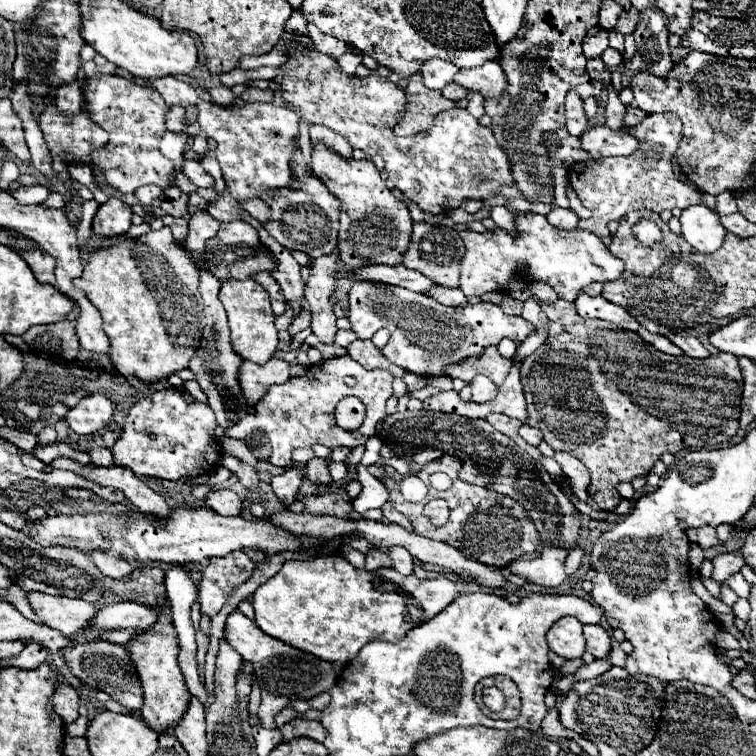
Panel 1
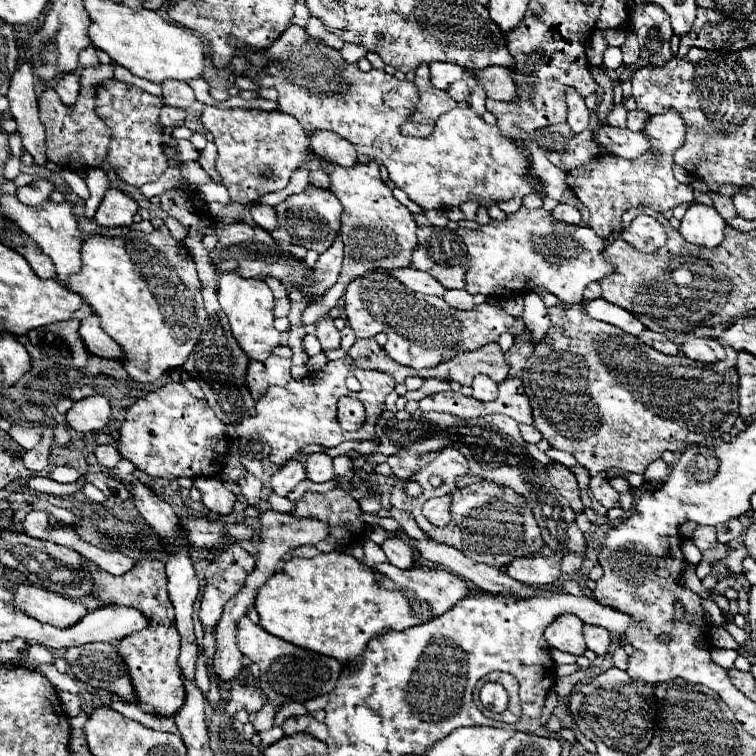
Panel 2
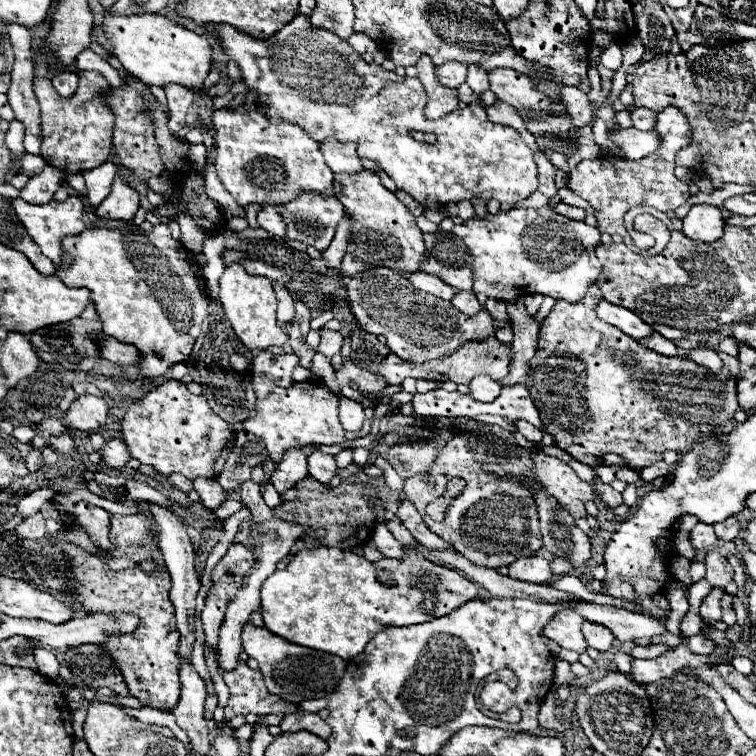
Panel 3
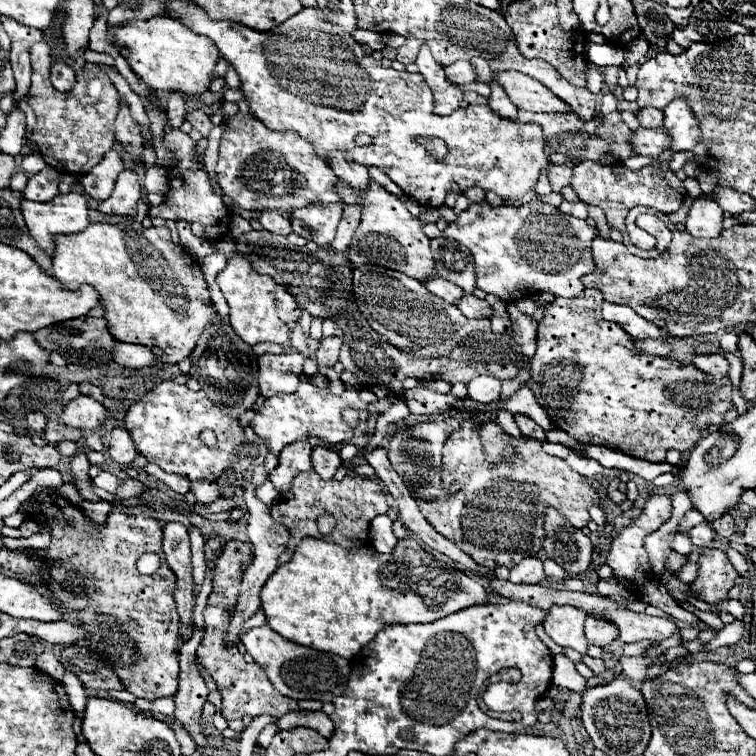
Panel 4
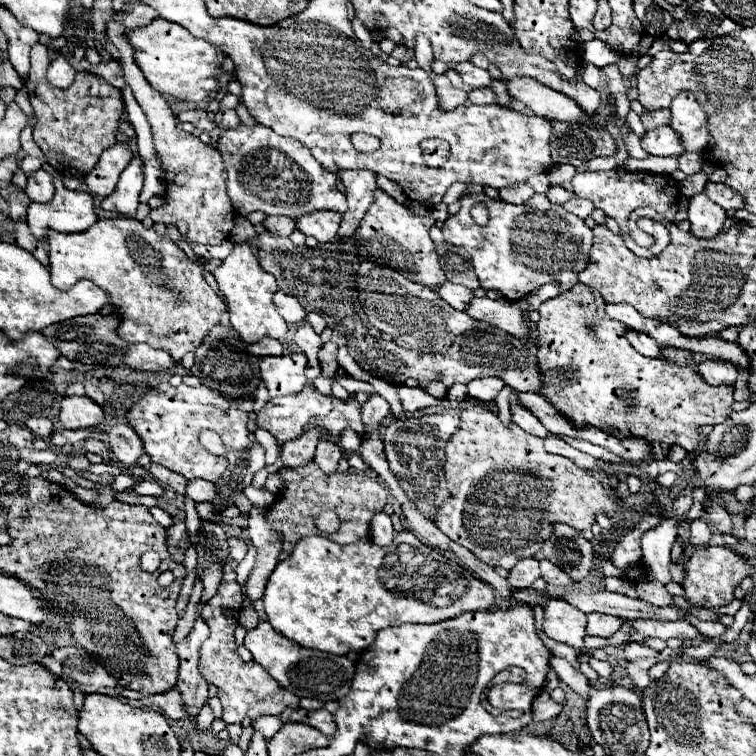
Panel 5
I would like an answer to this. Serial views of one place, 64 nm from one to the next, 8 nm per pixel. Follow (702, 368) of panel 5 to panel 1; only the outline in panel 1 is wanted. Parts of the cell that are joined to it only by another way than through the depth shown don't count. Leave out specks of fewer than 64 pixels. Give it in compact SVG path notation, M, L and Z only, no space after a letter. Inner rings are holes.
M672 332L672 334L666 334L666 338L670 342L674 342L678 348L682 348L684 354L690 356L690 358L706 358L706 356L710 356L710 352L700 344L700 340L696 336L682 336L682 334Z

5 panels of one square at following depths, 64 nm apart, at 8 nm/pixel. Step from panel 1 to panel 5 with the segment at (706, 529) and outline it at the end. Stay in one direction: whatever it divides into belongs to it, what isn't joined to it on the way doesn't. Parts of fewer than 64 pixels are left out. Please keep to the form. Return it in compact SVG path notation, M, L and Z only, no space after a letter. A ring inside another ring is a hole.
M696 520L690 524L690 542L694 546L708 546L710 538L712 538L712 530L704 520Z

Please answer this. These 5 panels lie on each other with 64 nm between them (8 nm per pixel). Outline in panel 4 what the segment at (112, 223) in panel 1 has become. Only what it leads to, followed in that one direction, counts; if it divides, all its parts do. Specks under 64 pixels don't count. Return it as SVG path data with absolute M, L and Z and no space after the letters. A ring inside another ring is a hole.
M124 170L116 178L116 186L112 196L100 202L98 210L104 214L118 214L118 216L136 216L136 204L140 200L140 184L132 170Z

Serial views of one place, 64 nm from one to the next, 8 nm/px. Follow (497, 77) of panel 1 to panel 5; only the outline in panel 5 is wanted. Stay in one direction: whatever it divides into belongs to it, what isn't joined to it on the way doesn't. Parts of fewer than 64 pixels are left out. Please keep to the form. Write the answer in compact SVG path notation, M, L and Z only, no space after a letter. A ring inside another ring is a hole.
M516 76L516 78L504 78L504 80L508 86L508 94L520 100L522 104L526 104L526 108L530 108L538 116L560 120L560 122L580 122L580 124L588 124L588 120L592 118L584 114L580 106L576 106L576 102L572 102L570 98L564 98L564 94L540 84L534 78Z

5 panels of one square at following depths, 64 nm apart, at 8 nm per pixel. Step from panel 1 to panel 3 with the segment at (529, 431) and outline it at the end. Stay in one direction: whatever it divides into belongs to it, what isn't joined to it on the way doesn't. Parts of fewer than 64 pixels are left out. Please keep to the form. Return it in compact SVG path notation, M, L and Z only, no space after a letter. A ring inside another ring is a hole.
M516 422L516 428L518 428L518 432L526 438L526 440L530 440L530 442L534 442L534 444L540 444L540 440L542 440L542 432L540 432L540 428L536 428L536 426L532 426L532 424L528 424L528 422Z

